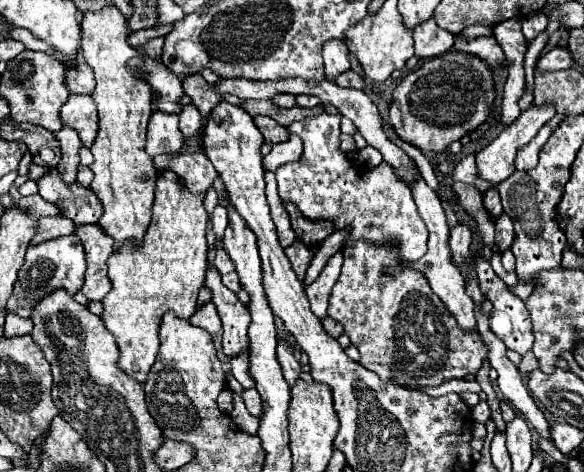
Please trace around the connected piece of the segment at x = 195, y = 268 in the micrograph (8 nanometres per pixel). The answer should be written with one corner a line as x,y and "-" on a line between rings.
158,171
156,179
156,199
152,207
152,221
146,229
144,241
140,245
126,243
120,247
118,253
114,253
108,259
108,277
112,281
112,291
104,297
104,313
102,321
106,323
106,329
116,337
116,343
120,347
120,361
118,365
136,381
144,383
156,353
158,353
158,327
160,319
166,311
174,311
178,317
190,319
196,313
196,301
198,293
204,287
206,271
208,271
208,241
206,241
206,225
208,225
208,213
204,209
204,195
190,193
182,183
180,177
170,171

